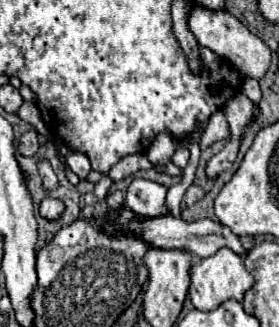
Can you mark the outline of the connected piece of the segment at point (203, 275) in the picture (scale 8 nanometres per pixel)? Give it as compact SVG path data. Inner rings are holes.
M220 249L216 255L194 263L190 269L190 277L192 277L192 281L190 281L188 295L190 295L192 305L200 311L212 311L228 299L242 301L244 293L254 285L254 277L246 271L244 259L236 253L232 253L230 249Z

